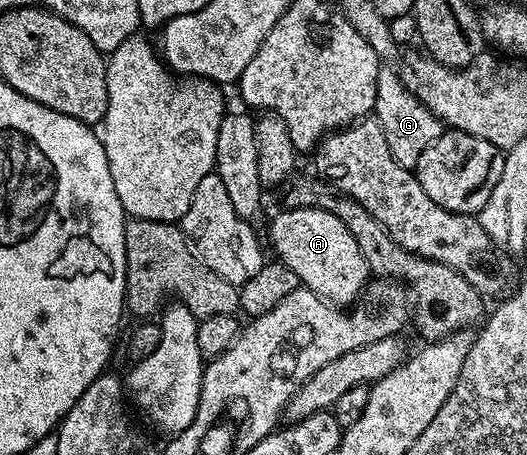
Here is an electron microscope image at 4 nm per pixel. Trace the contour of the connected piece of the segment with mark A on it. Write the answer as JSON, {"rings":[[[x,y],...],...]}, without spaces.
{"rings":[[[317,207],[283,208],[281,212],[275,215],[274,222],[270,225],[270,245],[275,253],[273,256],[294,271],[301,284],[311,289],[318,297],[323,297],[331,305],[353,306],[371,280],[372,274],[364,255],[360,255],[360,247],[356,239],[352,239],[352,231],[348,231],[348,227],[344,227],[344,223],[336,219],[336,215]]]}

